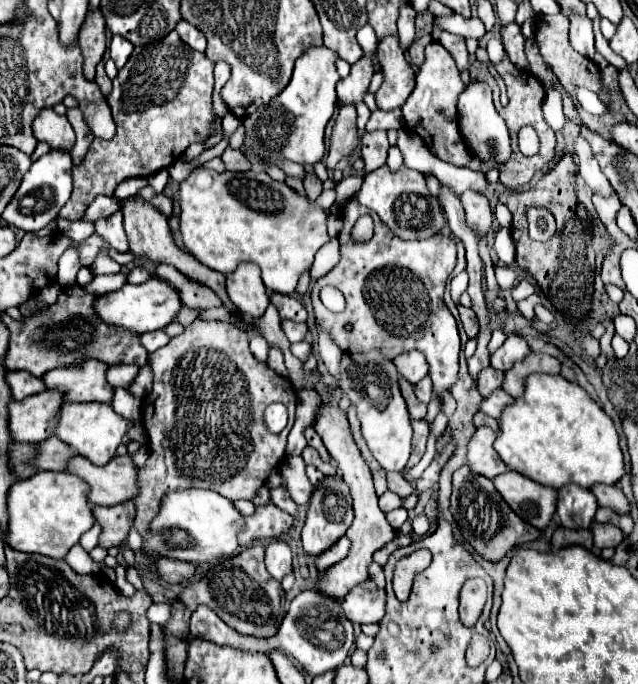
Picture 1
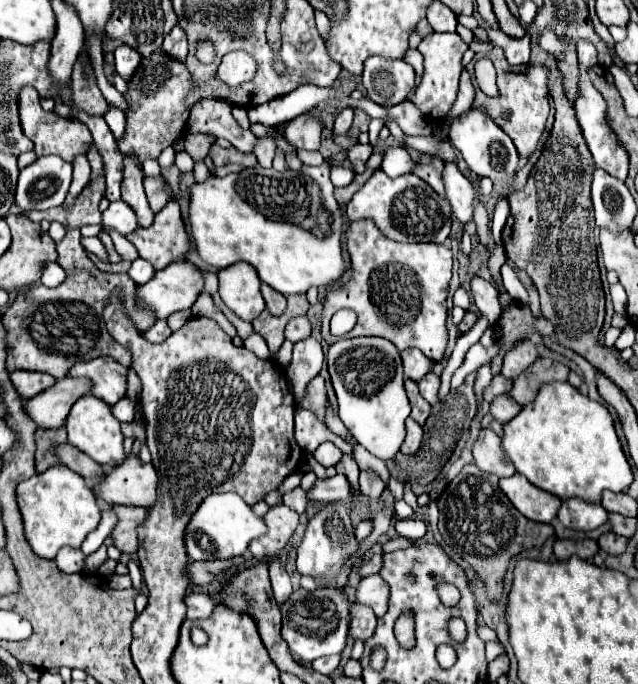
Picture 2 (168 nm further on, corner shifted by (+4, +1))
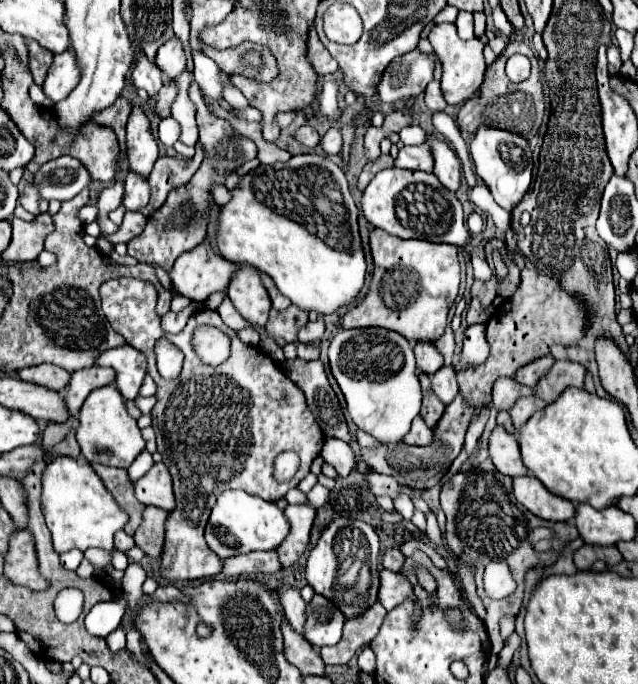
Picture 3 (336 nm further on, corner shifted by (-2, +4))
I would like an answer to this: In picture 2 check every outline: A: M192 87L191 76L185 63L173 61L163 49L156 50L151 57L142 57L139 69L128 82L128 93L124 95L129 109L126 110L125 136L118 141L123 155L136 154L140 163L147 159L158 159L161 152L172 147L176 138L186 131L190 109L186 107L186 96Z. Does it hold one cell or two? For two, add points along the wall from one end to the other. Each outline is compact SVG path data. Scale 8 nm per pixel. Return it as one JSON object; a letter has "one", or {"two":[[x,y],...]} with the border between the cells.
{"A":"one"}

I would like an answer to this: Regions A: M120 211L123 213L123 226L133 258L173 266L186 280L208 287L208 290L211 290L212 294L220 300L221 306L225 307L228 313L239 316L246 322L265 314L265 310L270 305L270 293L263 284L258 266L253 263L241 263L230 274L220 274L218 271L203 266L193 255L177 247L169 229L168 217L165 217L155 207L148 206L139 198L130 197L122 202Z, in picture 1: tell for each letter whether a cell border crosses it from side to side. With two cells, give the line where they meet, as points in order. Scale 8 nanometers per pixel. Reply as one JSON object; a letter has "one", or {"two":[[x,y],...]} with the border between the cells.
{"A":{"two":[[226,274],[225,290],[228,298],[249,319]]}}

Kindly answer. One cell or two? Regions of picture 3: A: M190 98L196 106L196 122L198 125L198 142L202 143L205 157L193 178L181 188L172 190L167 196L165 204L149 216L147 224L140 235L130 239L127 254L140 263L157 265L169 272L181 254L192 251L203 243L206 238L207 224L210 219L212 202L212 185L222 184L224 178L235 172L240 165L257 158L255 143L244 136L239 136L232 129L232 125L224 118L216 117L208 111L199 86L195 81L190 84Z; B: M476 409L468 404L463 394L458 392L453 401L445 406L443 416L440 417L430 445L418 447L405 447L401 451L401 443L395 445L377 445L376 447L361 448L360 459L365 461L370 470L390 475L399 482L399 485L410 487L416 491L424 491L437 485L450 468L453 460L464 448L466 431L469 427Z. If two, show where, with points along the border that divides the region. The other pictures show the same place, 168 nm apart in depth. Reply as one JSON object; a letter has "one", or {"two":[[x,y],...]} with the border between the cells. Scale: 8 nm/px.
{"A":"one","B":"one"}

